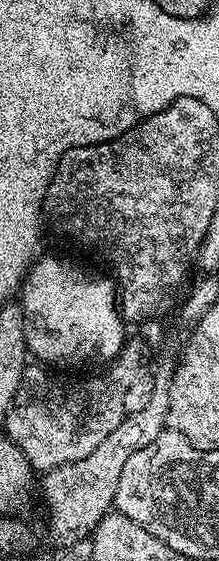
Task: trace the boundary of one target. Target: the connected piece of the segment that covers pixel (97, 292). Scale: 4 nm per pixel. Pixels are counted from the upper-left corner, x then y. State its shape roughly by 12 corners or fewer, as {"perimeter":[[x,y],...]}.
{"perimeter":[[60,257],[18,290],[29,354],[60,371],[114,360],[115,280]]}

